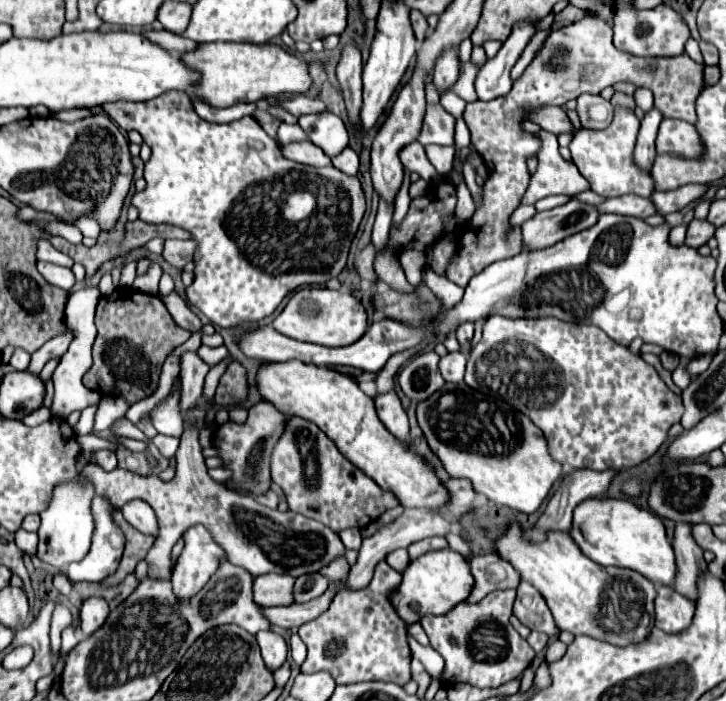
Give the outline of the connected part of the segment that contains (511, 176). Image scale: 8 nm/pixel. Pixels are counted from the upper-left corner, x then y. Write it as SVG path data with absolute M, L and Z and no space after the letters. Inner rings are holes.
M584 17L578 23L572 23L568 27L562 27L560 31L554 31L544 49L536 55L536 59L526 67L526 71L522 73L522 87L512 87L512 91L504 97L498 97L492 101L480 101L467 103L466 111L464 111L464 121L472 133L472 143L478 149L478 155L484 159L484 165L488 167L488 179L482 185L482 203L476 207L472 219L468 221L468 227L474 235L468 235L466 241L458 243L456 253L452 255L448 267L446 267L446 279L450 279L452 283L466 287L468 281L478 275L482 269L486 269L490 263L498 261L498 259L508 259L514 257L518 253L524 251L524 243L522 243L522 229L520 225L510 225L510 215L514 213L514 209L520 205L528 183L530 183L530 171L528 171L528 157L536 157L538 149L540 149L540 139L536 137L536 133L528 133L524 131L522 123L526 121L526 107L546 107L546 105L563 106L570 99L578 99L582 93L592 93L598 95L602 89L612 87L618 81L628 81L636 87L646 87L654 93L654 107L664 115L664 117L674 117L674 119L684 119L688 123L696 123L696 99L702 93L702 89L706 87L704 83L704 63L694 63L686 53L676 55L676 57L636 57L630 55L626 51L618 51L612 45L612 29L606 21L596 19L596 17ZM554 57L562 59L562 65L552 67L550 61Z

